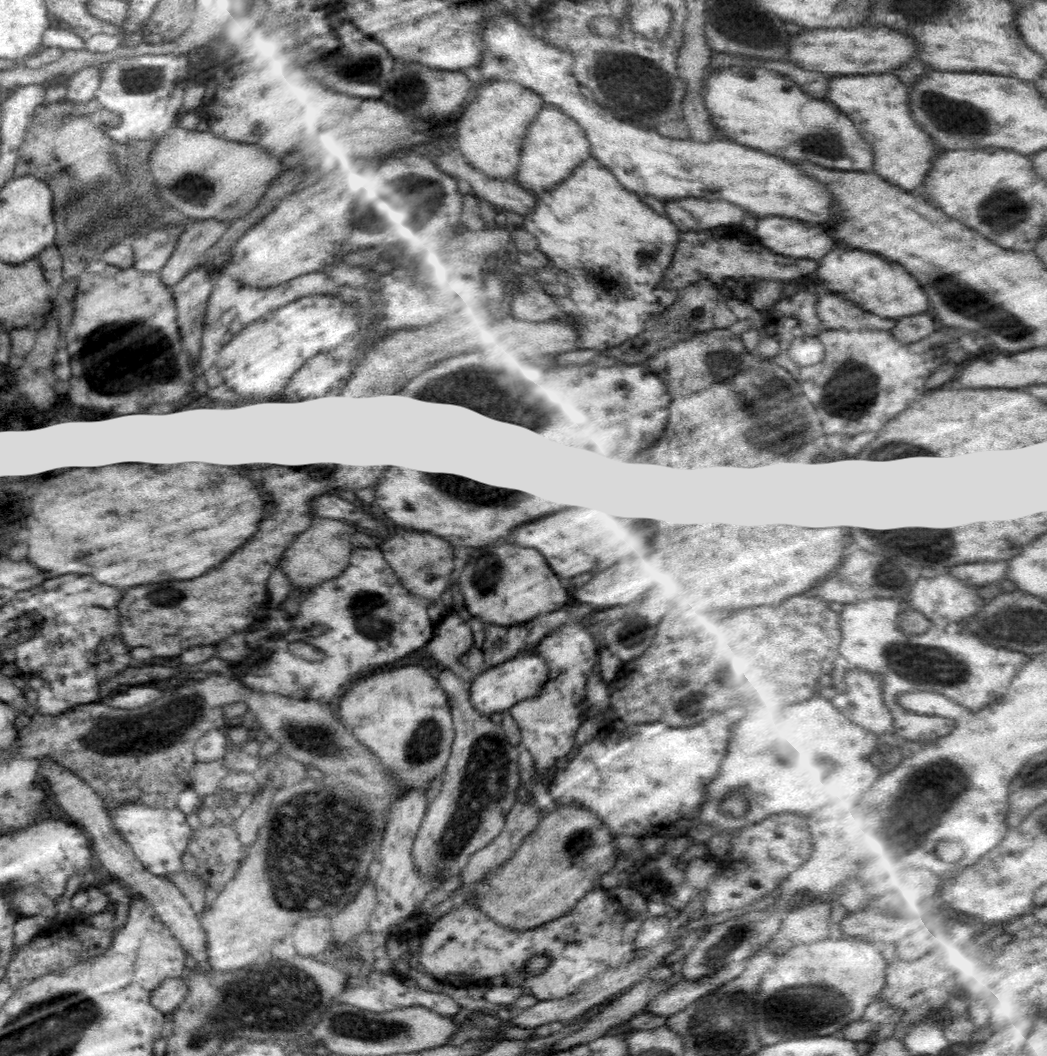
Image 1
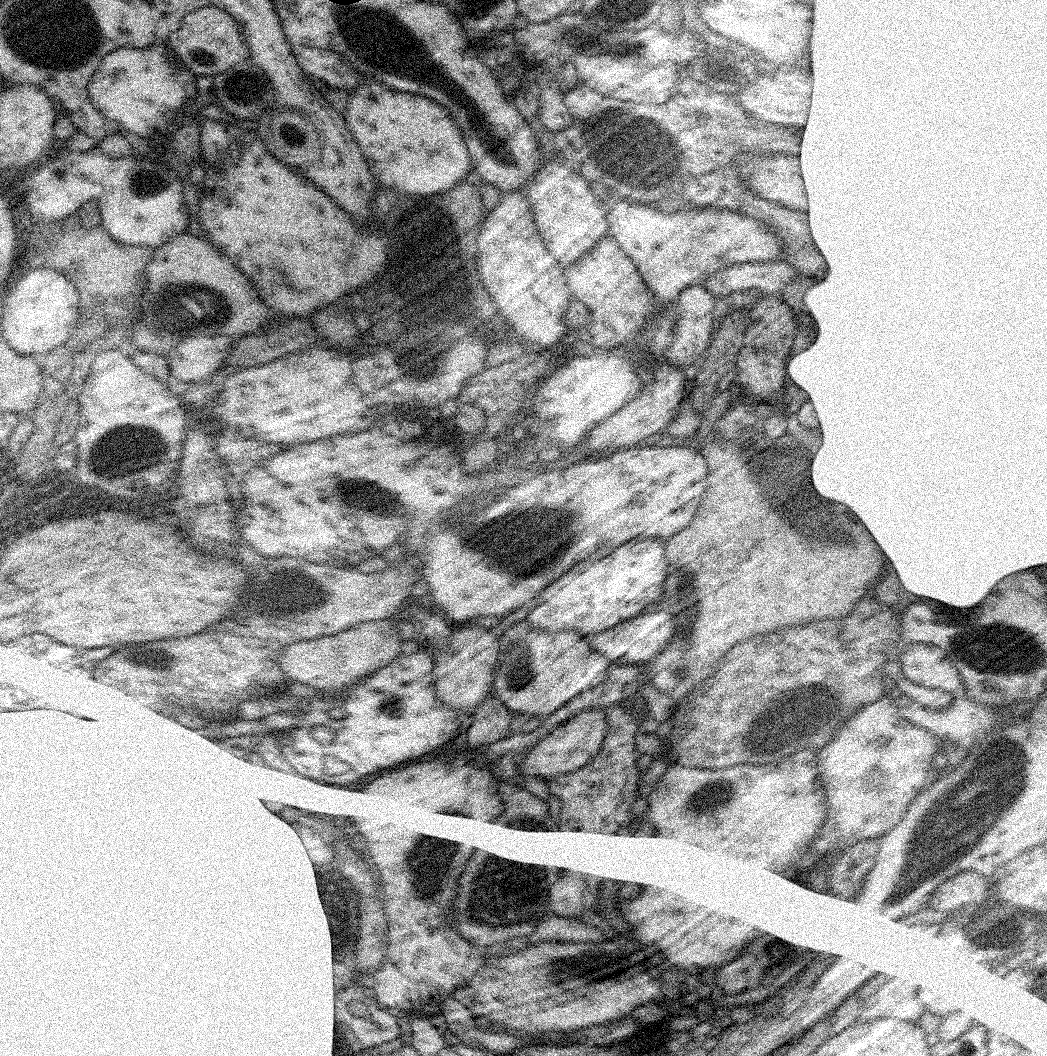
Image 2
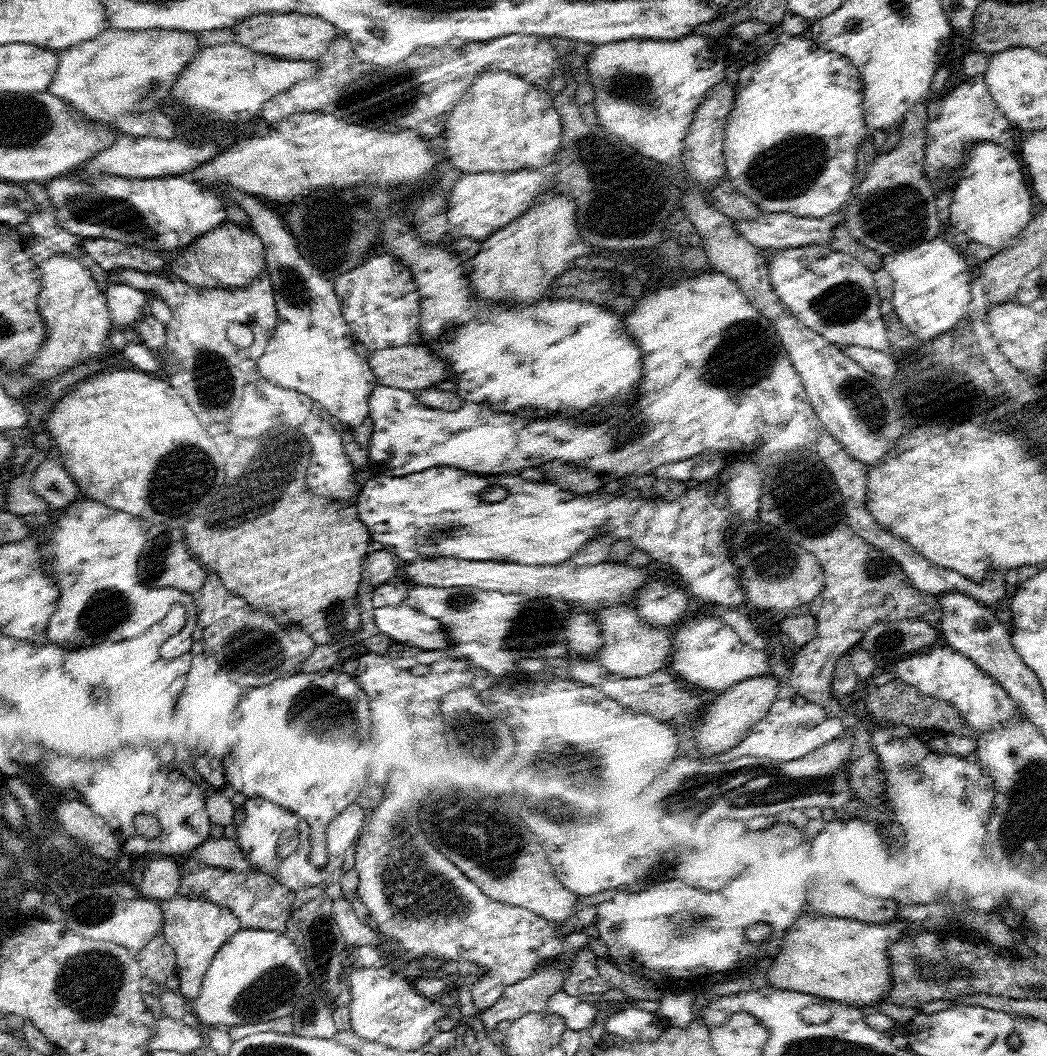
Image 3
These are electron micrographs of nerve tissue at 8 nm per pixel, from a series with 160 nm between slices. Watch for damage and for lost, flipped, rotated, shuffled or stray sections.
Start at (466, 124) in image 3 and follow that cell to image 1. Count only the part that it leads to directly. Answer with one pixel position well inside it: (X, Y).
(557, 142)

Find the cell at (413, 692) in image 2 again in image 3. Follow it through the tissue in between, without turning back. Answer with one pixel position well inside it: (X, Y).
(711, 657)

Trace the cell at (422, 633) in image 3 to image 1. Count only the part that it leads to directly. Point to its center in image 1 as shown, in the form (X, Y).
(504, 687)

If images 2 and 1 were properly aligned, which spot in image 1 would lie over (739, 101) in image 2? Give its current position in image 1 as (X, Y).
(750, 48)

